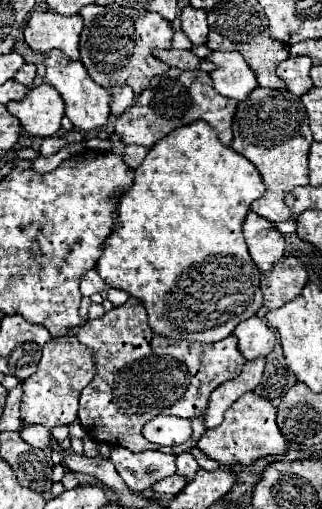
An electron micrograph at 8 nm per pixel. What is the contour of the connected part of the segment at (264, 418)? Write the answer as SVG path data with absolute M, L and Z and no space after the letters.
M256 392L242 394L224 414L224 422L216 428L206 430L198 440L198 448L220 464L252 464L254 460L268 454L284 454L286 440L276 426L276 408Z

